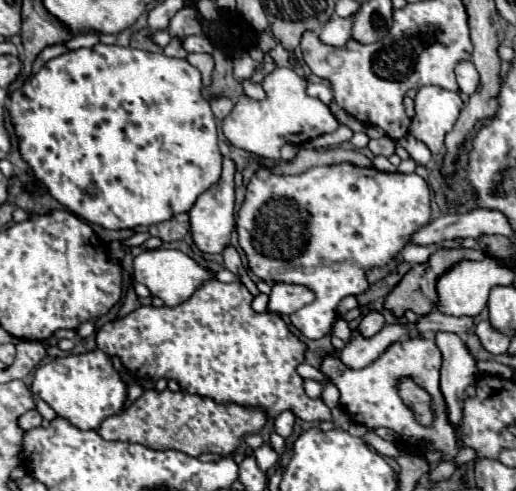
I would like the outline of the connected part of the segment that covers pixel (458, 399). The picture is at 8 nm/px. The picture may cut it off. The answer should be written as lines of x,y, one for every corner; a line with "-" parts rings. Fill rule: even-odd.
435,333
435,343
443,355
441,367
441,391
449,407
451,423
459,425
463,413
465,389
477,381
477,361
467,349
463,337
455,333

